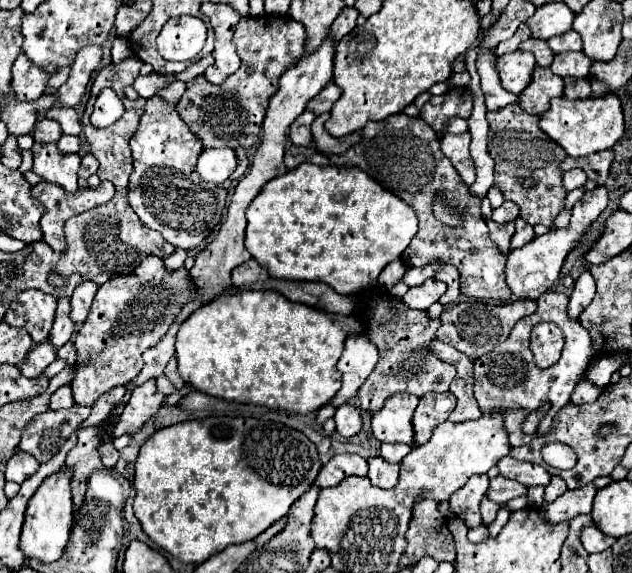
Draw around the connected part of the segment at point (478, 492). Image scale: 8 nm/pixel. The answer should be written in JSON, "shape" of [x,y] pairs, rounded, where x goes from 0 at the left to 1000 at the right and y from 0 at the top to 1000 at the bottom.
{"shape":[[[748,829],[729,857],[720,857],[710,871],[714,892],[739,913],[742,923],[761,916],[761,899],[758,899],[758,878],[767,867],[774,850],[774,832],[771,829]]]}

